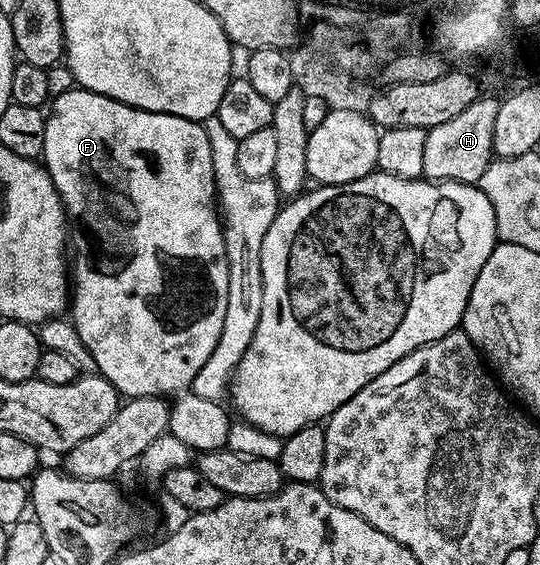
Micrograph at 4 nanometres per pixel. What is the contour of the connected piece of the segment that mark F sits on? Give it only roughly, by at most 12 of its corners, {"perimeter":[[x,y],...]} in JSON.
{"perimeter":[[77,85],[40,156],[72,322],[126,399],[212,357],[228,253],[201,122]]}

